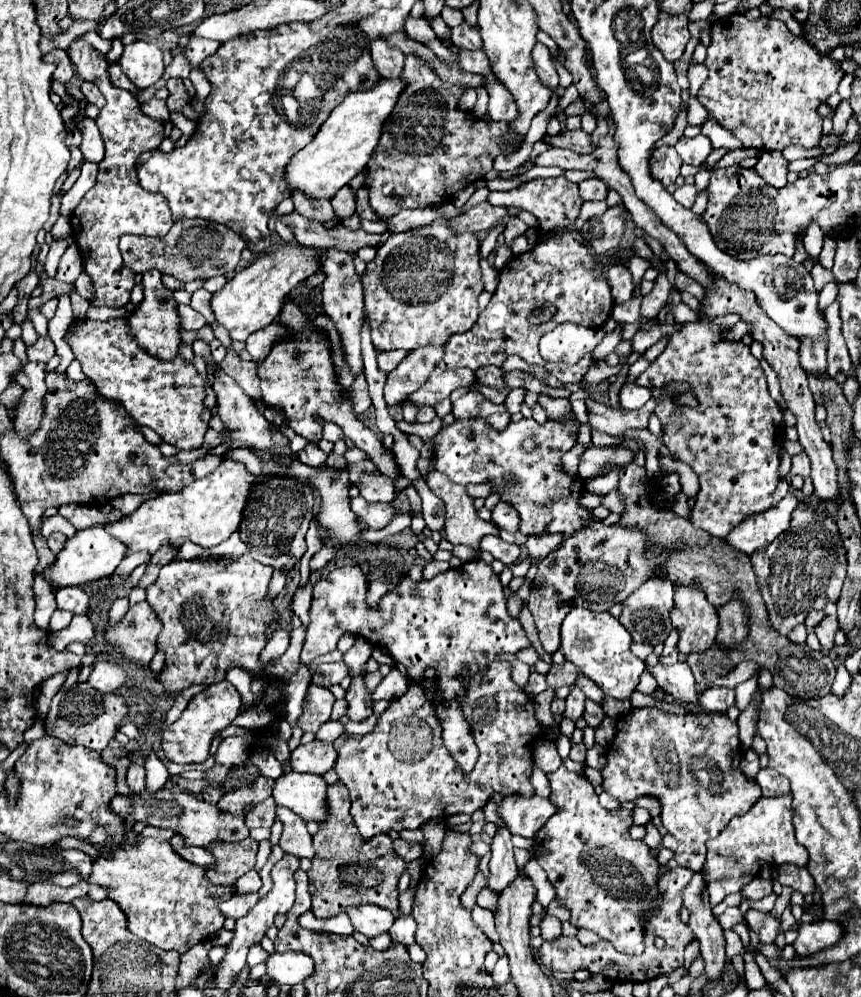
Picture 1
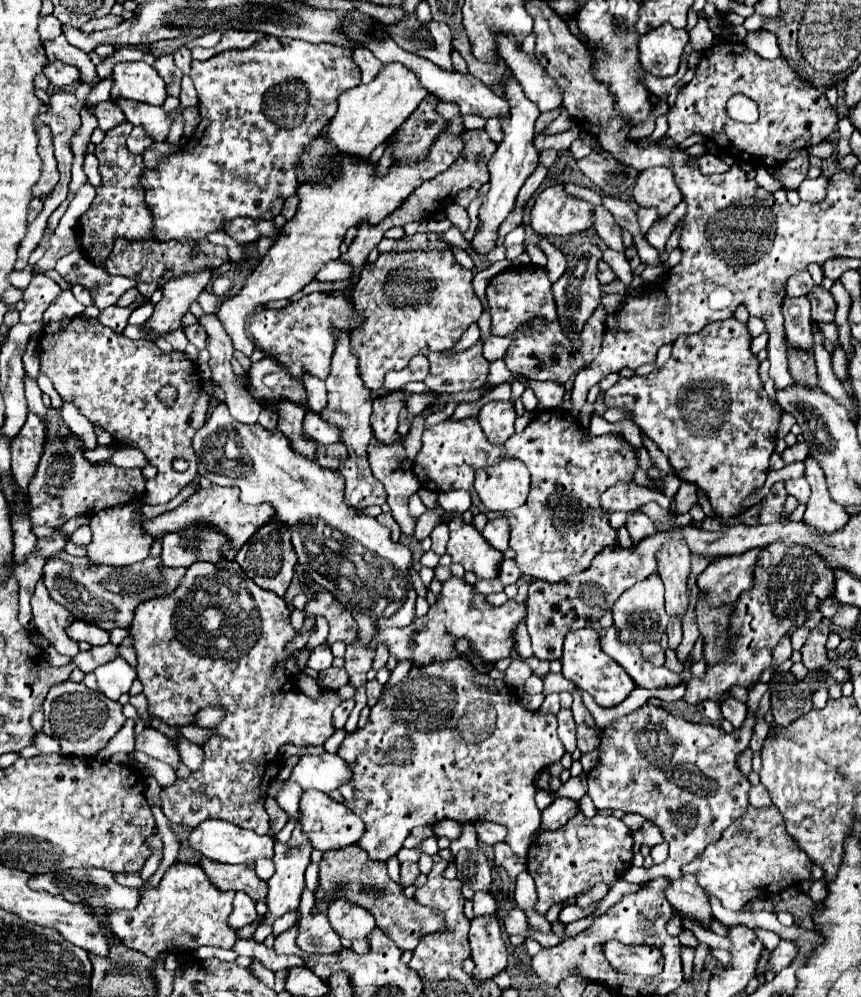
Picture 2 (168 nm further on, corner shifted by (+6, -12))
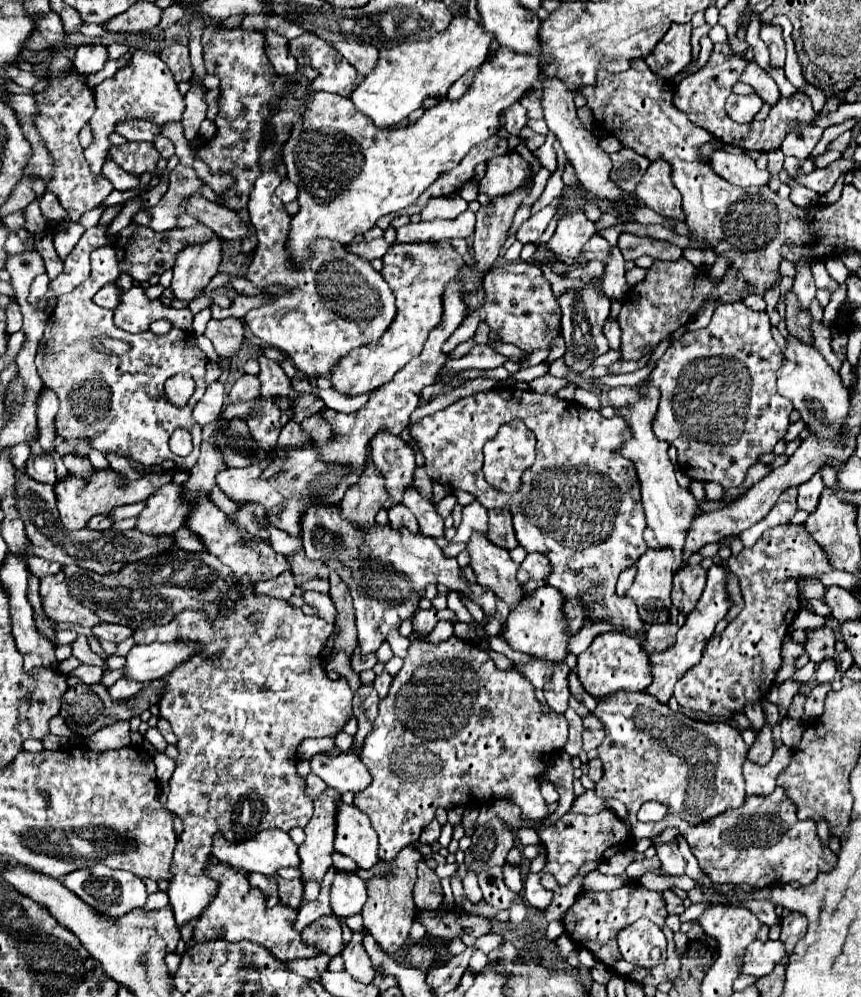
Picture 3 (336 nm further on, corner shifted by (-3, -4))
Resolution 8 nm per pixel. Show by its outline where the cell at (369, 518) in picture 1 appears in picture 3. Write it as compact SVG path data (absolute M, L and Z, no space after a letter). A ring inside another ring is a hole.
M397 504L397 506L389 508L389 520L391 520L391 526L395 526L395 528L399 528L399 526L407 526L413 534L419 532L417 520L413 518L413 514L411 514L403 504Z

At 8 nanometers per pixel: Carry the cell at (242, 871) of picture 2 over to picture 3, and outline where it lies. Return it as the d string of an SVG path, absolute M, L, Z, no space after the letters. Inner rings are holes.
M273 874L271 878L277 880L277 886L279 886L279 898L281 898L281 904L287 904L289 908L297 908L299 902L303 900L303 886L299 880L285 880L277 874Z

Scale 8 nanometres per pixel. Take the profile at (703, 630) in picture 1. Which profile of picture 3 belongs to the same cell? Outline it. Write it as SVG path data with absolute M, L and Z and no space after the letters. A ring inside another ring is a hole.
M643 388L641 402L637 402L635 406L627 406L627 408L615 408L615 412L627 420L627 424L633 432L633 438L629 442L625 442L621 454L635 460L637 476L641 482L641 498L643 498L643 508L645 508L645 516L647 516L647 526L653 528L655 538L661 546L665 546L665 548L669 546L673 550L677 570L681 570L685 566L683 546L687 540L687 532L689 532L699 508L697 508L695 496L687 488L681 488L675 480L673 464L667 458L669 444L661 442L651 430L651 422L657 412L657 402L659 402L659 390L657 388Z

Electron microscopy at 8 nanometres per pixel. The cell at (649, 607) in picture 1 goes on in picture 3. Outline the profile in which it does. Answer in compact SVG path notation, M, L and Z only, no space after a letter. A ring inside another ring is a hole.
M647 550L637 562L637 576L627 596L637 604L645 624L669 622L673 588L673 554L669 550Z

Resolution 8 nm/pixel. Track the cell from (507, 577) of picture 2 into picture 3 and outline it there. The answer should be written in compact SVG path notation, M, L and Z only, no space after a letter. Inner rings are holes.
M527 554L527 558L521 562L521 568L533 580L543 580L549 574L549 560L541 554Z

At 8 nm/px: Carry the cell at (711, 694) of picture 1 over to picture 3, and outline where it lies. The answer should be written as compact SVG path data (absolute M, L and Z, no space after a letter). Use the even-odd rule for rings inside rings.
M755 702L755 704L747 704L745 706L745 716L749 718L749 722L753 724L753 728L763 728L765 724L765 718L763 718L763 710L761 710L761 704Z

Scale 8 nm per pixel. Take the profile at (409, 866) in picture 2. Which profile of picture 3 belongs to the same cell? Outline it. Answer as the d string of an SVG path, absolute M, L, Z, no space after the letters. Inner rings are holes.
M419 860L417 864L417 882L413 886L413 900L419 910L437 908L443 902L443 890L437 874L425 864L425 860Z

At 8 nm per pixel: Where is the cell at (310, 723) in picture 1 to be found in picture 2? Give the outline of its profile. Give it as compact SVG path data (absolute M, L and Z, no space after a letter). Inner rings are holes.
M222 560L218 566L210 564L210 562L196 562L188 568L184 580L180 582L180 586L166 598L158 598L158 600L150 600L150 602L142 602L136 610L136 618L130 626L130 636L134 640L134 650L136 650L136 656L138 656L138 680L142 682L144 686L144 696L148 698L148 714L152 718L160 718L162 722L166 722L168 726L172 728L182 728L182 726L196 726L196 712L200 712L202 708L208 708L208 706L222 706L224 708L224 718L220 722L220 726L214 728L214 734L202 744L202 750L204 750L204 762L202 766L196 770L196 772L190 772L188 778L176 778L176 782L172 786L166 786L162 788L160 796L162 796L162 812L164 816L172 822L172 824L180 824L184 828L196 828L200 822L204 820L226 820L226 822L232 822L234 826L240 826L240 828L246 828L246 830L254 830L256 834L266 834L266 836L272 836L272 828L270 828L270 818L268 818L268 812L264 808L264 802L268 798L268 788L270 788L270 782L276 778L276 776L256 776L256 764L258 768L260 766L276 766L276 758L278 758L278 750L280 746L284 744L296 744L296 746L320 746L324 744L332 734L334 734L334 726L332 726L332 712L334 708L342 702L336 694L332 694L334 698L308 698L306 694L302 694L300 690L294 690L294 684L290 684L290 678L286 678L286 660L290 658L290 654L284 652L286 644L292 642L296 636L298 636L298 630L294 630L294 626L290 624L290 610L284 602L284 598L268 592L268 590L262 590L260 586L256 586L248 574L244 574L244 570L238 566L238 562L234 560ZM222 638L228 638L228 648L224 648L222 644ZM222 644L222 646L220 646Z

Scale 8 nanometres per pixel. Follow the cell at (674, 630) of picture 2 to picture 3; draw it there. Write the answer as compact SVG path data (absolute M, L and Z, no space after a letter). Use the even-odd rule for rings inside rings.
M687 564L685 570L679 570L675 574L673 604L679 608L679 612L689 614L695 608L697 598L705 586L705 574L707 570L703 570L699 564Z

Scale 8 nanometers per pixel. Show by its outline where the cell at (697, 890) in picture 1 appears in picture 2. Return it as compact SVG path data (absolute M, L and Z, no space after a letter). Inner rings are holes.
M682 874L676 880L670 880L672 886L668 886L668 902L678 908L684 916L696 918L702 926L708 928L712 910L706 900L704 890L700 890L700 884L692 874Z

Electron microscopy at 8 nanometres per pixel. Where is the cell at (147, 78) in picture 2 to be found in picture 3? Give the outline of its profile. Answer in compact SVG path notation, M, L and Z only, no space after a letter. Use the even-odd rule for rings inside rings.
M143 50L133 52L125 68L121 68L113 78L107 78L95 88L95 106L97 110L91 118L93 144L85 150L85 160L89 162L93 176L101 176L101 166L111 148L111 142L107 140L107 136L113 132L115 122L129 120L129 118L147 118L153 124L161 126L165 122L181 120L181 114L185 110L183 96L179 94L167 64L157 54L143 52Z

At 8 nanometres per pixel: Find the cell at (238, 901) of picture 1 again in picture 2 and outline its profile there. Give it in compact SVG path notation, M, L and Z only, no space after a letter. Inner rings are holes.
M238 890L234 896L234 912L228 918L228 924L238 930L244 928L246 924L252 924L256 918L258 918L256 902L244 890Z

